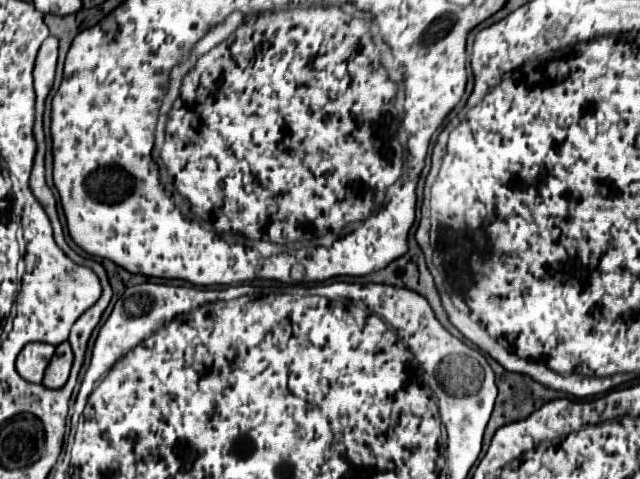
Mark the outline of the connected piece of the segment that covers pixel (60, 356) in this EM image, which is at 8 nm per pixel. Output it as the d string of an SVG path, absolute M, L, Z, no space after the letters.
M64 341L56 347L56 353L46 369L42 385L48 389L64 387L64 383L68 381L68 375L70 375L70 367L72 367L72 349L70 349L70 343Z

